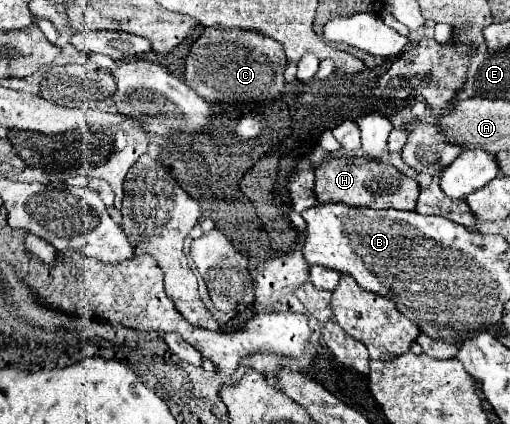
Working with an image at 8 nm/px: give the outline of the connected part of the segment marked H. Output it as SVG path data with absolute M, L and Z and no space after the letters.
M342 155L342 157L330 157L324 165L316 169L316 199L320 203L344 201L354 207L378 207L378 209L392 207L392 209L414 211L418 193L420 185L390 163Z

